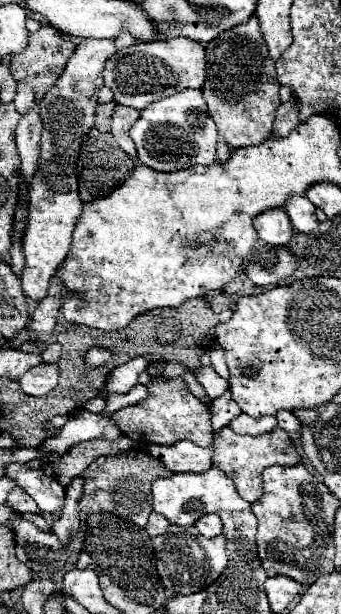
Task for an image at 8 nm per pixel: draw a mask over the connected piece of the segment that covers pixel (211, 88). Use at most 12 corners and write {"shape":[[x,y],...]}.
{"shape":[[259,23],[205,47],[217,159],[271,137],[275,61]]}

